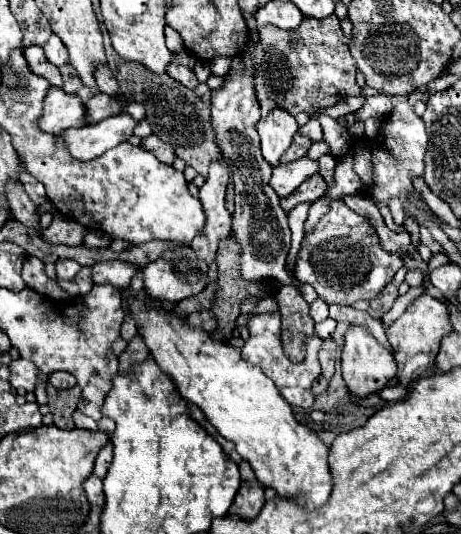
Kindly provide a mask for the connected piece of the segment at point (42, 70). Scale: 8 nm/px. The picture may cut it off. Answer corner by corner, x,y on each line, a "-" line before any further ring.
28,47
28,49
24,49
24,55
26,55
26,59
28,59
30,69
32,69
36,75
48,79
48,81
50,81
52,85
56,85
56,87
62,87
60,71
58,71
58,67
54,67
54,65
44,57
42,47

